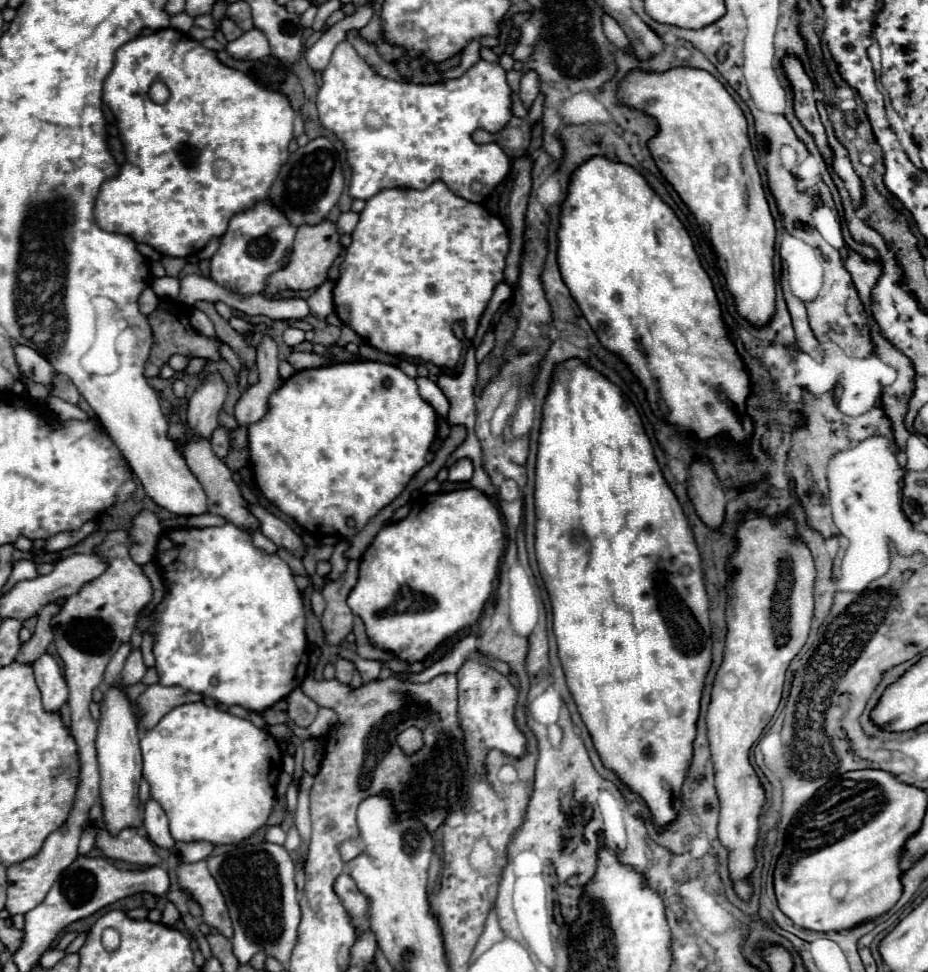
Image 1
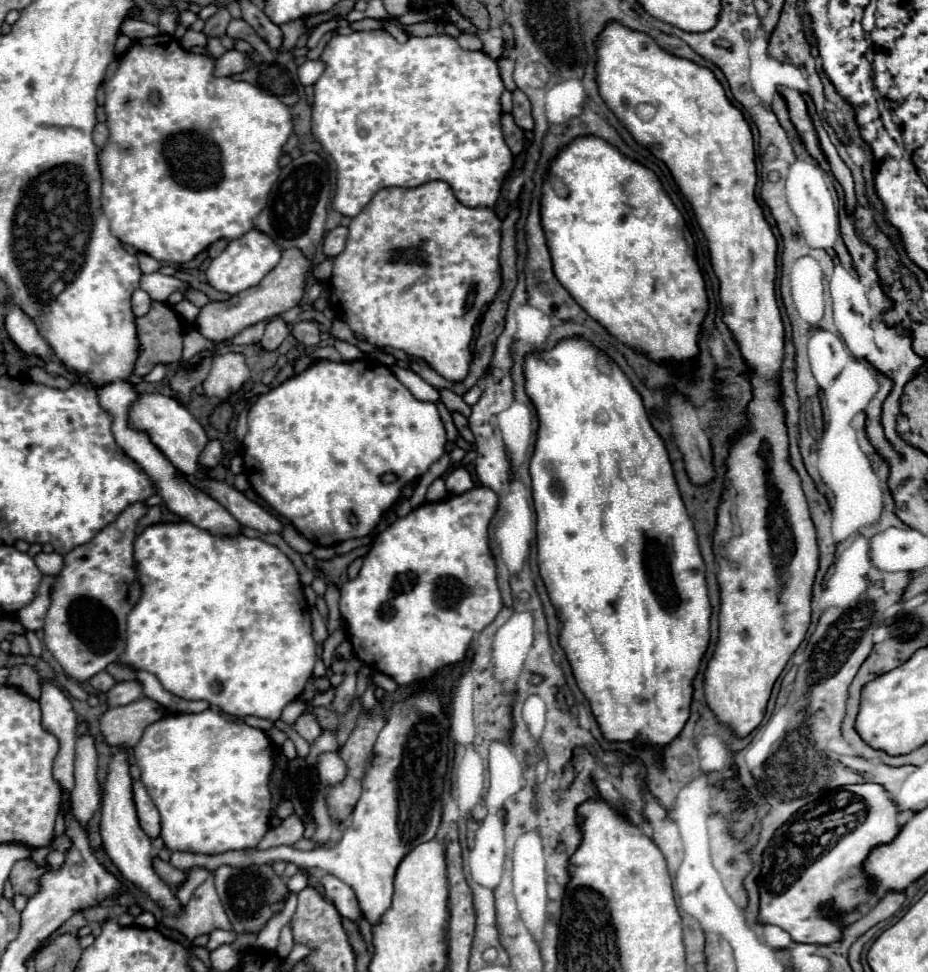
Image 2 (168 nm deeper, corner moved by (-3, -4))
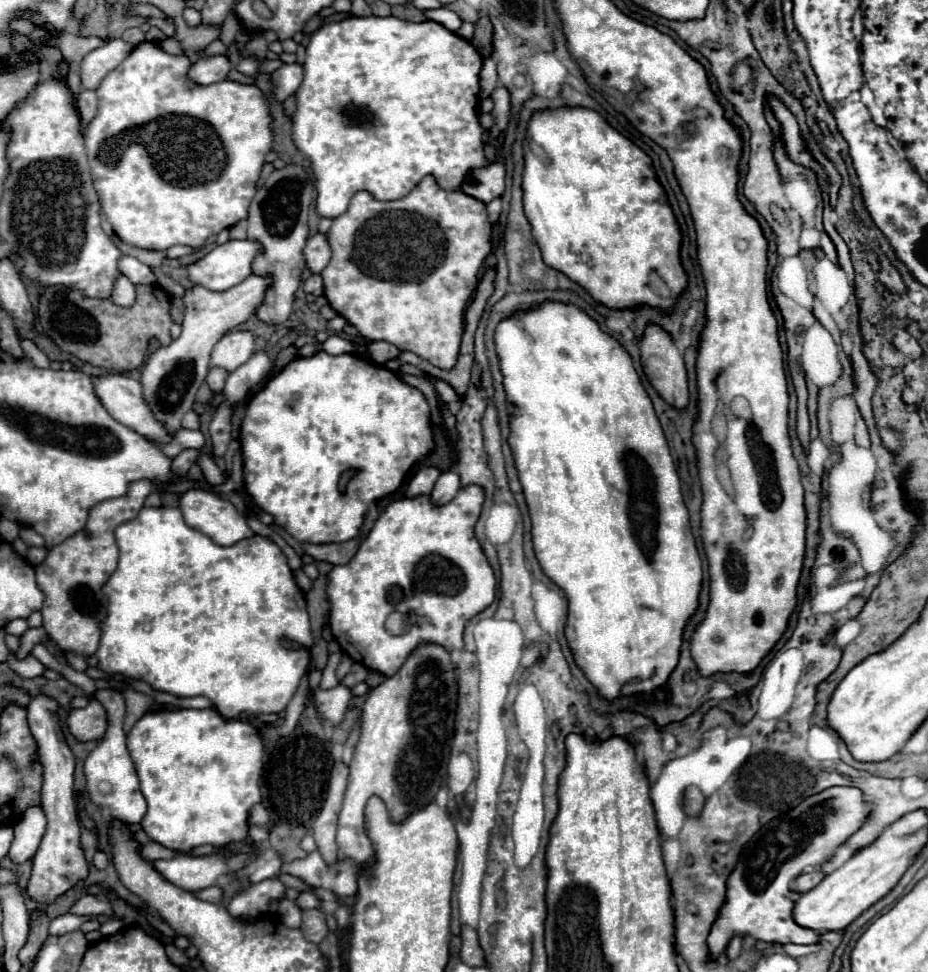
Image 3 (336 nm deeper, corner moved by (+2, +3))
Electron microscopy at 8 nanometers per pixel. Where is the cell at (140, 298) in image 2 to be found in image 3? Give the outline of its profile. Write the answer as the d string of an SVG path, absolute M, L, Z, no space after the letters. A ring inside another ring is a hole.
M123 276L115 278L115 286L109 300L115 302L117 306L131 306L131 302L135 302L135 286L129 282L129 278Z

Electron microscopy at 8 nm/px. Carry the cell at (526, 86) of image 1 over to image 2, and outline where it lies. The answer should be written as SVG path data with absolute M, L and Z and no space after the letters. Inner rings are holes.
M516 89L512 93L514 97L514 109L512 109L512 117L516 121L518 127L522 127L524 131L530 131L534 127L534 119L532 119L532 105L530 105L530 99L526 97L524 91Z

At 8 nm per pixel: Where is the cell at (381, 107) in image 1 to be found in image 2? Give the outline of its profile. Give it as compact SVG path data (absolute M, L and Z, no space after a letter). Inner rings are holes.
M360 31L360 33L352 33L352 35L336 35L328 41L320 59L324 59L326 71L314 83L312 133L322 143L324 151L330 153L338 165L338 187L336 187L336 197L332 203L336 211L340 211L342 215L348 215L348 217L356 217L382 187L418 187L418 185L424 185L424 183L436 181L436 179L446 181L452 187L456 199L466 207L494 207L494 203L500 195L500 181L504 179L504 175L510 173L512 163L514 163L514 157L502 137L500 95L504 91L504 83L500 77L498 63L494 59L490 59L486 53L460 49L458 41L448 35L436 35L436 37L424 37L424 39L410 37L408 43L400 45L388 31Z

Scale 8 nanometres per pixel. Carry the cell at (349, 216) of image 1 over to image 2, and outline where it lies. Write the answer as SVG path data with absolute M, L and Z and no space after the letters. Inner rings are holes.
M336 227L328 233L326 241L324 241L324 253L326 257L336 257L344 251L346 247L346 237L348 237L348 227Z

